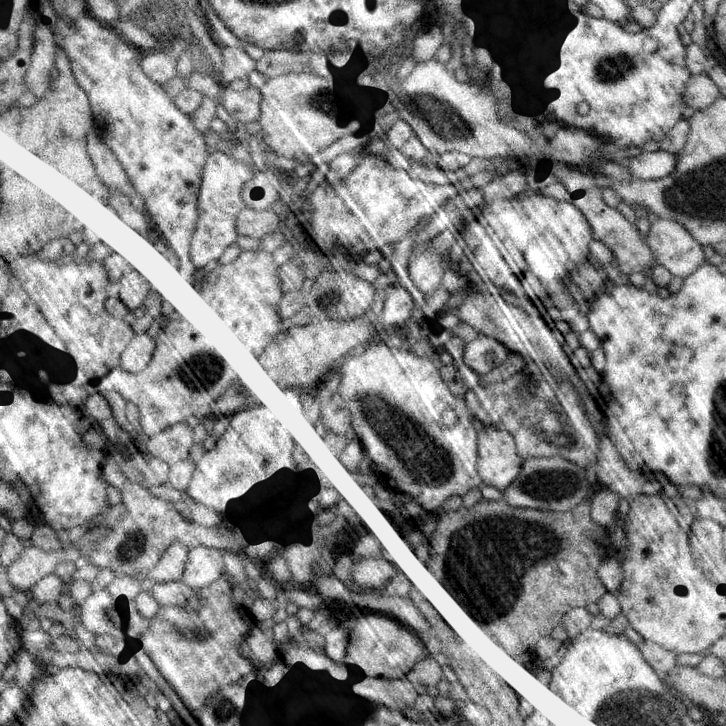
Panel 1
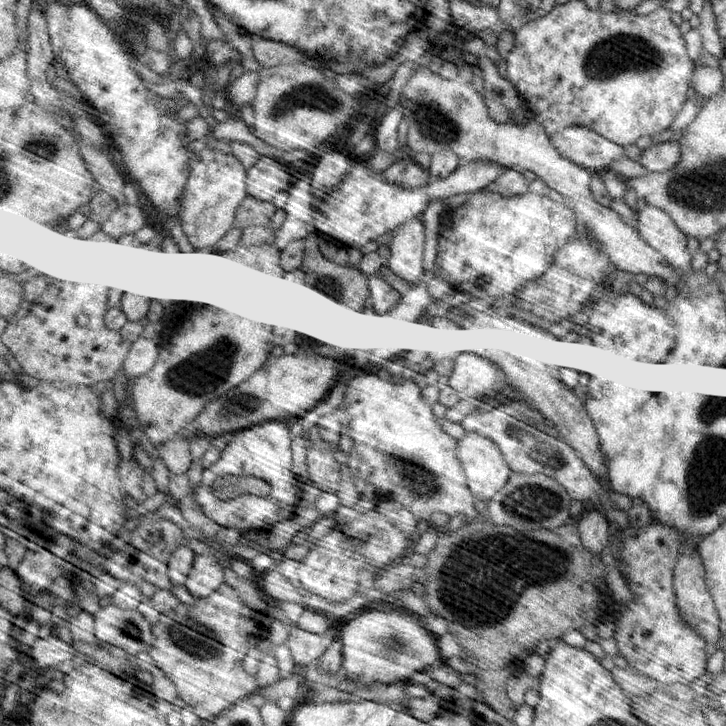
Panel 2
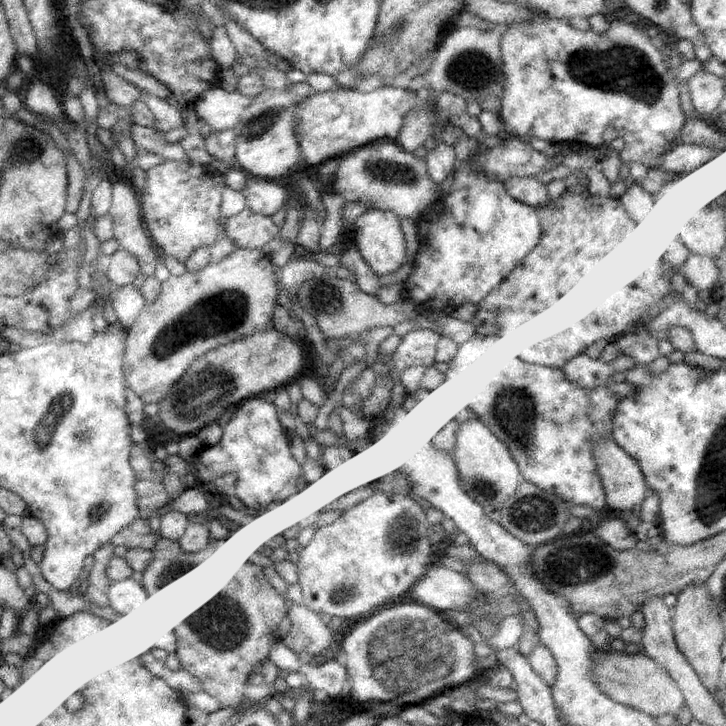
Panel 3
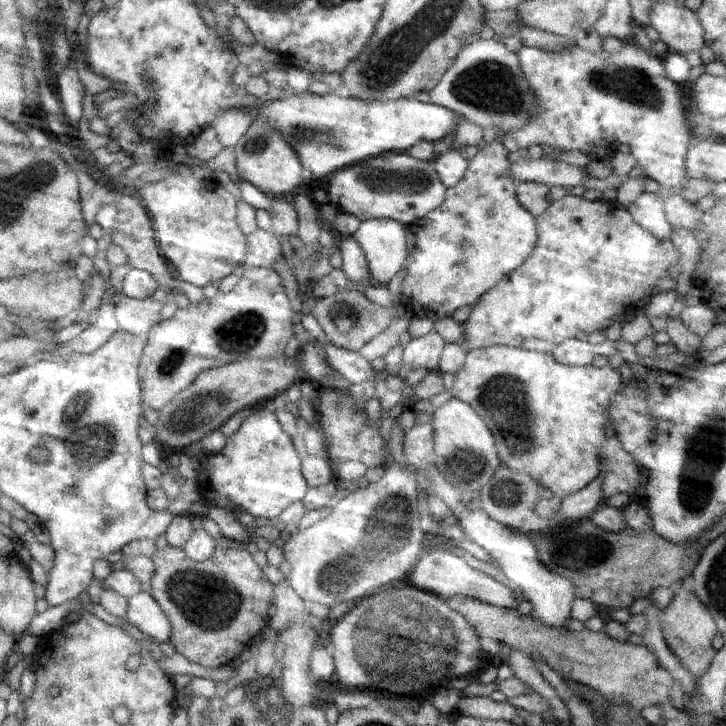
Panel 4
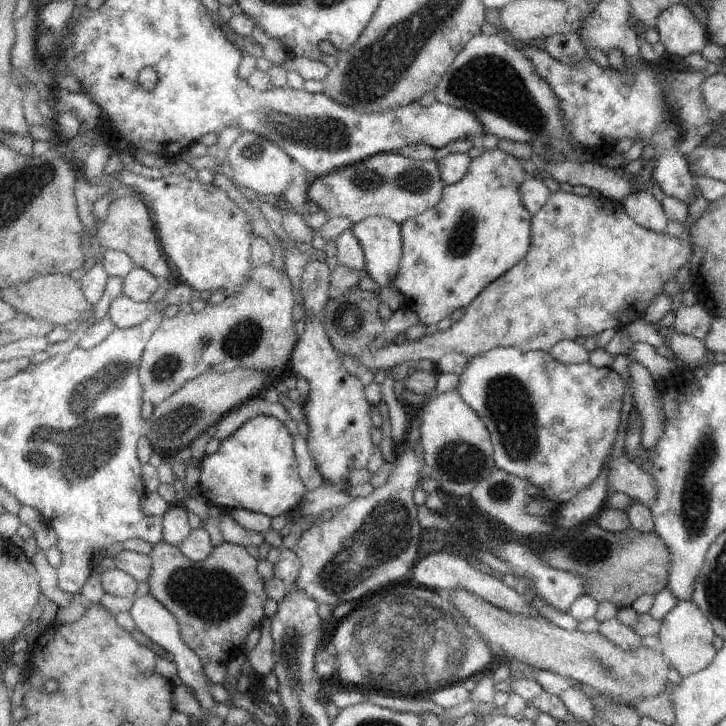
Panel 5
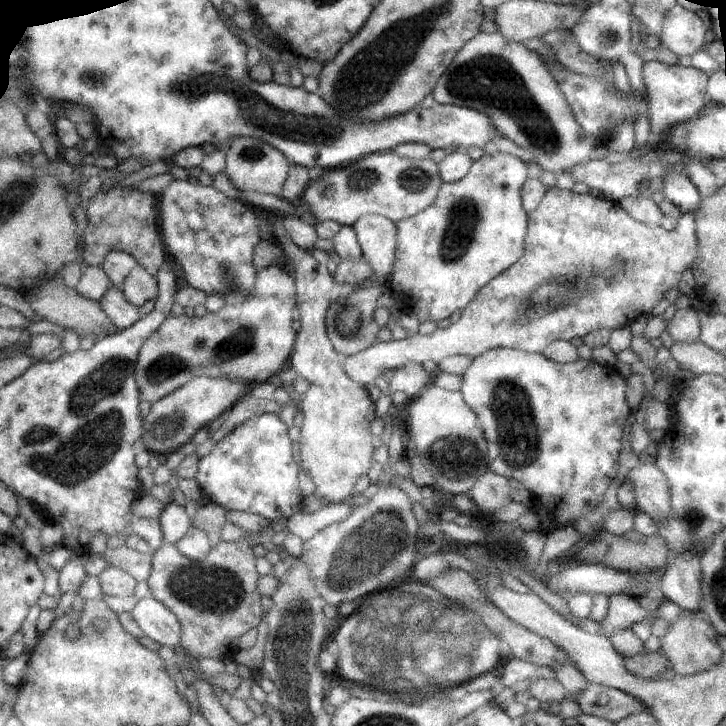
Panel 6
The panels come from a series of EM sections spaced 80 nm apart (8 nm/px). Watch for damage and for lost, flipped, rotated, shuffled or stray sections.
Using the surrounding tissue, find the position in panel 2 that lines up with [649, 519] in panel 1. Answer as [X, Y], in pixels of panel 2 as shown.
[635, 547]

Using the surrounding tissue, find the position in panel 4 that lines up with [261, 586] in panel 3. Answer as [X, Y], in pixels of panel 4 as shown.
[251, 574]

